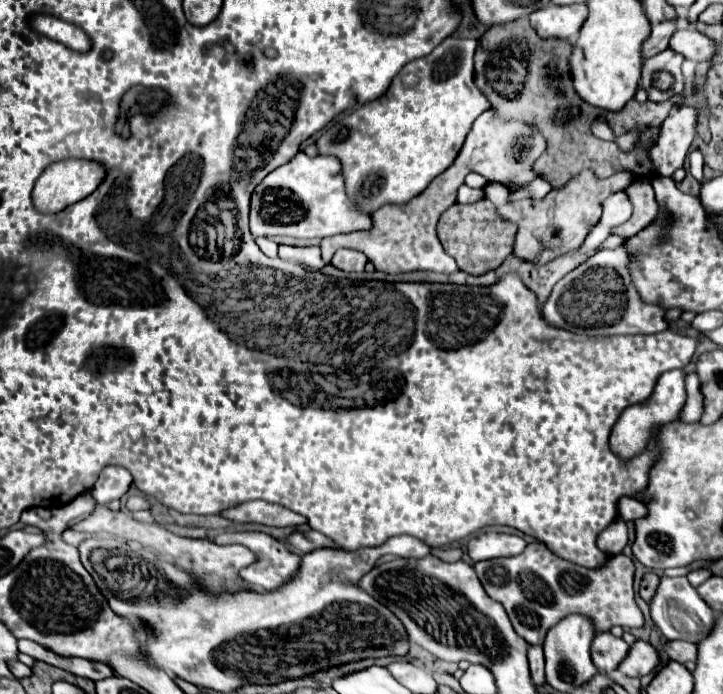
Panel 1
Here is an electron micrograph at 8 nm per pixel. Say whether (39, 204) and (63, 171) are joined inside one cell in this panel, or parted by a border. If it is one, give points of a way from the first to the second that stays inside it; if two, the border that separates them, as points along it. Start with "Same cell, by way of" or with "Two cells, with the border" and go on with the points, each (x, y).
Same cell, by way of (52, 189)

